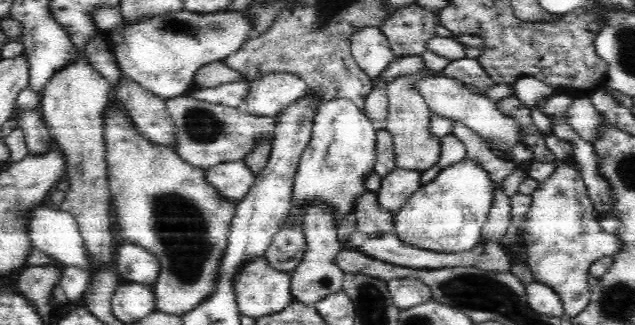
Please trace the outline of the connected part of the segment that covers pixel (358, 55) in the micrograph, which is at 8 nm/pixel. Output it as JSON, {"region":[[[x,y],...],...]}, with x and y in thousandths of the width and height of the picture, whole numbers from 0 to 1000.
{"region":[[[597,83],[570,86],[554,108],[553,166],[565,212],[587,246],[591,265],[603,262],[602,252],[595,252],[595,234],[624,178],[611,120],[603,111]]]}

